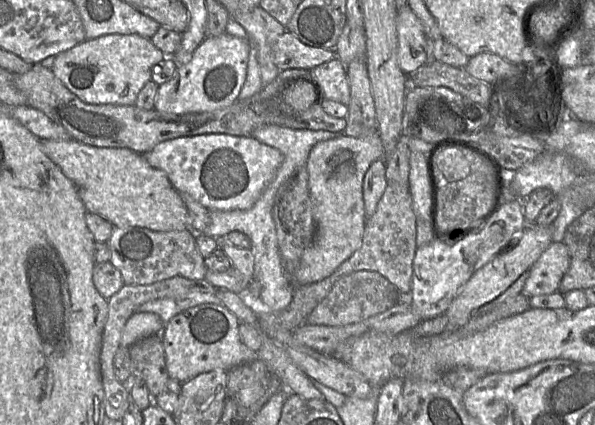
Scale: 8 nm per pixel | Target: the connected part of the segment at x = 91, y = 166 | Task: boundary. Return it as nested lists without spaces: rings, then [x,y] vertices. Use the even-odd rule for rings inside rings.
[[[74,139],[41,142],[43,152],[76,186],[87,212],[100,215],[114,227],[140,227],[159,232],[189,229],[189,216],[179,192],[173,188],[166,173],[152,167],[142,154],[127,148],[91,146]]]

